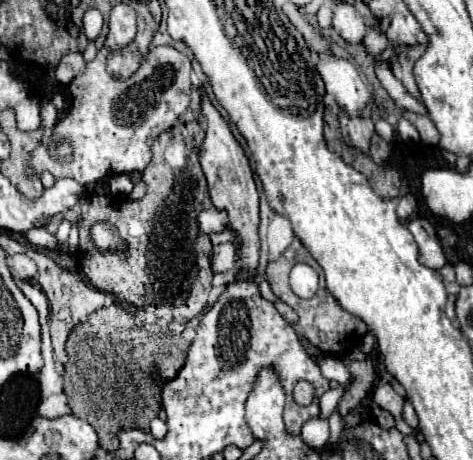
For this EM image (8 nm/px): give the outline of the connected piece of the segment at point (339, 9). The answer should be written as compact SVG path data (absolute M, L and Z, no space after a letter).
M333 3L334 12L332 27L348 43L362 43L362 39L368 30L364 18L348 3Z

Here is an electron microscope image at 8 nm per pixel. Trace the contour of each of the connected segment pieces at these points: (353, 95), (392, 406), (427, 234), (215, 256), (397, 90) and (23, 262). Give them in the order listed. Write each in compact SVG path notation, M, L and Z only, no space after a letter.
M320 55L318 73L324 81L326 93L332 93L338 107L348 113L348 117L358 117L362 109L370 103L372 93L362 83L356 67L342 57Z
M386 383L386 385L376 385L374 387L374 393L372 393L372 399L376 405L380 405L382 409L386 409L394 421L396 421L396 429L402 431L404 435L412 435L412 429L410 425L404 421L402 417L402 405L404 405L404 399Z
M412 219L408 223L408 231L414 235L420 249L420 263L436 271L442 269L446 265L446 255L436 237L436 229L426 219Z
M224 243L224 245L214 245L212 247L212 271L214 273L226 273L236 267L236 245L234 243Z
M376 65L376 75L378 75L380 83L384 85L384 89L388 91L388 95L396 101L396 105L404 107L406 111L420 113L420 115L422 115L422 113L428 113L426 107L424 107L418 99L414 99L414 97L404 89L404 85L392 75L392 71L390 71L388 67L384 67L384 65Z
M17 254L16 257L12 257L12 259L14 259L14 263L12 263L12 273L16 274L16 277L29 280L36 276L37 266L29 256L26 254Z

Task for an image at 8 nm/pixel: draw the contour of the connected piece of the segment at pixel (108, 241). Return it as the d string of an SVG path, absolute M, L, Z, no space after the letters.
M108 221L94 223L90 227L90 239L92 239L94 247L98 251L104 251L104 253L108 253L108 251L126 251L126 247L128 247L128 243L120 237L118 229Z

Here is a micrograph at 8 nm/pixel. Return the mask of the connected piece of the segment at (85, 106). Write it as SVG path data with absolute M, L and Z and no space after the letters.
M120 3L120 5L116 5L114 9L112 9L112 13L110 13L110 33L108 33L108 39L106 39L106 45L98 51L98 55L96 55L96 59L94 61L90 61L88 65L86 65L86 71L84 71L84 75L78 75L70 85L68 85L68 89L70 89L70 93L72 93L72 107L70 107L70 111L68 111L68 115L64 117L64 119L60 119L58 121L58 125L56 125L56 129L54 129L54 133L52 133L52 137L54 137L54 141L68 141L70 145L72 145L72 159L70 161L56 161L56 159L52 159L52 153L50 153L50 149L40 141L38 145L36 145L36 149L30 153L30 159L28 159L28 163L26 163L26 167L28 167L28 171L38 171L36 175L40 175L42 171L50 171L52 175L56 175L56 177L72 177L72 179L76 179L78 183L82 183L82 185L88 185L88 183L94 183L94 181L100 181L102 177L106 177L108 173L114 173L114 175L120 175L120 173L134 173L134 171L144 171L144 167L150 163L150 147L148 147L148 143L146 143L146 139L150 137L150 135L160 135L160 131L168 131L174 123L176 123L176 119L188 109L188 105L190 105L190 61L188 61L188 57L184 55L184 53L178 53L174 47L152 47L150 51L148 51L148 55L144 57L144 61L140 63L140 67L138 67L138 71L132 75L132 77L128 77L126 81L118 81L118 79L114 79L112 75L108 75L108 71L106 71L106 57L108 57L108 53L112 51L112 47L126 47L130 41L132 41L132 37L136 35L136 13L134 13L134 9L130 7L130 5L124 5L124 3Z

